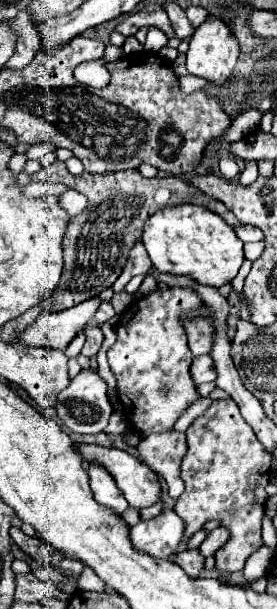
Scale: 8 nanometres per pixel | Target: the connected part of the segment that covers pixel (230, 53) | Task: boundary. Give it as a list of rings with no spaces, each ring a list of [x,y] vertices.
[[[210,17],[206,23],[202,23],[194,37],[190,39],[190,47],[186,53],[186,69],[190,75],[194,77],[202,77],[212,85],[224,85],[236,67],[240,49],[238,49],[238,39],[230,35],[228,25],[224,21],[220,21],[220,17]]]

